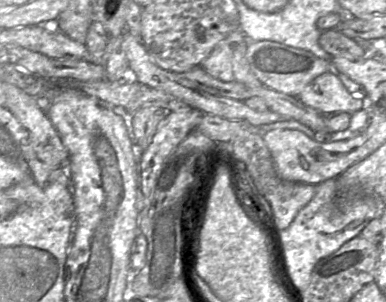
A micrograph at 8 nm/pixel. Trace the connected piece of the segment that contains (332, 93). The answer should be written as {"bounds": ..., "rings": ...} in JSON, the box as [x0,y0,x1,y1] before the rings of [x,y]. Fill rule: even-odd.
{"bounds":[297,69,367,115],"rings":[[[333,69],[316,77],[297,98],[322,114],[346,112],[351,115],[367,105],[365,97],[353,95],[344,87]]]}

